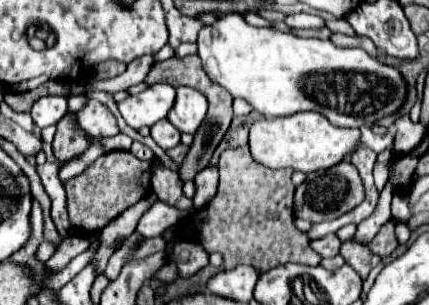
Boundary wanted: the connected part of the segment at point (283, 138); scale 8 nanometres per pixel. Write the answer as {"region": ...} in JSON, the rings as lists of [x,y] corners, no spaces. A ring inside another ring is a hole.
{"region":[[[298,112],[286,118],[262,118],[250,126],[250,154],[266,168],[292,168],[302,172],[316,172],[322,168],[332,168],[350,156],[360,140],[358,128],[340,128],[330,124],[318,112]]]}

